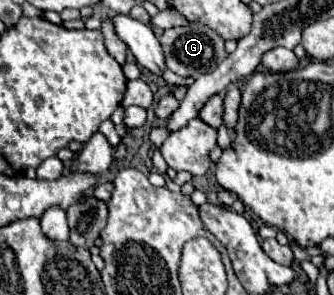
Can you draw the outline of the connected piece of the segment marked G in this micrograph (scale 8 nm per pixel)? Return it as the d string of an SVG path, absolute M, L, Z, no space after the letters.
M187 23L181 27L173 27L163 31L163 35L159 37L165 57L167 57L167 69L171 69L177 75L191 75L191 77L199 77L203 73L209 73L213 69L217 69L225 59L227 59L227 51L225 51L225 39L213 31L207 25L201 23Z

